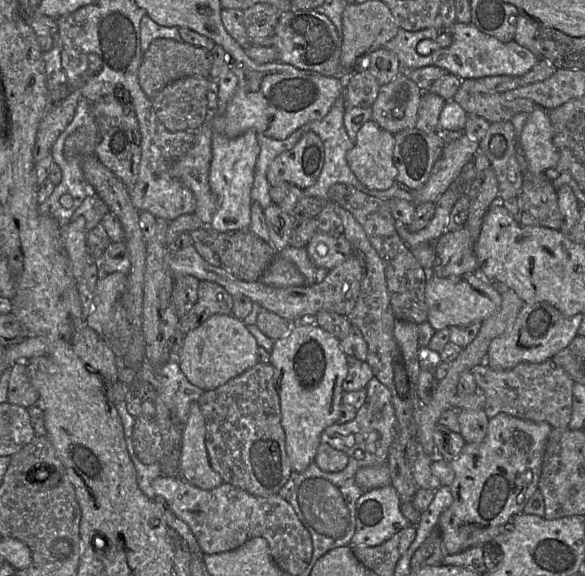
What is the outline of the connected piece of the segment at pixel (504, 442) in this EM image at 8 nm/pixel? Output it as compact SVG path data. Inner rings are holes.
M499 413L489 419L486 436L480 443L466 443L461 453L450 462L454 480L449 486L453 502L442 513L438 527L443 537L446 554L456 554L470 547L471 536L480 530L506 527L523 509L531 496L538 490L542 463L552 426L547 422L520 419Z

